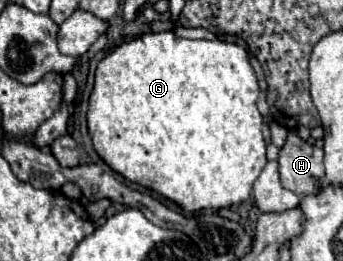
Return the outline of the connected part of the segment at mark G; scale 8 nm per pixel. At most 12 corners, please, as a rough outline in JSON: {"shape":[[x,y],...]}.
{"shape":[[144,33],[88,131],[184,211],[250,197],[258,81],[228,41]]}

